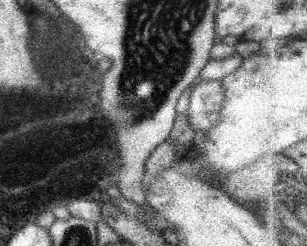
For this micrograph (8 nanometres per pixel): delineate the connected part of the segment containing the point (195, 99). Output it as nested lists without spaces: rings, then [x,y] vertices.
[[[220,80],[199,81],[190,87],[188,110],[185,111],[192,131],[206,133],[220,118],[224,88]]]

